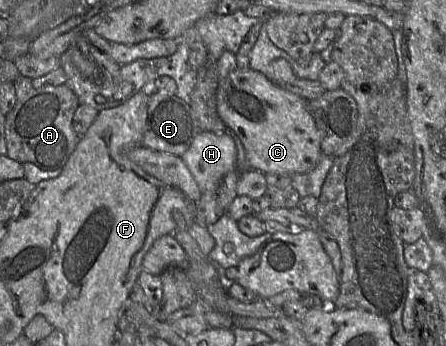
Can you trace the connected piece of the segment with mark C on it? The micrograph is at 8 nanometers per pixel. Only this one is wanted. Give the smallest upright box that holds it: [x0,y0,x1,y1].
[216,68,322,175]

